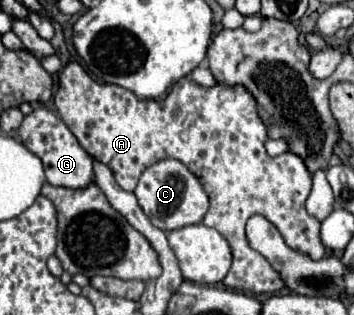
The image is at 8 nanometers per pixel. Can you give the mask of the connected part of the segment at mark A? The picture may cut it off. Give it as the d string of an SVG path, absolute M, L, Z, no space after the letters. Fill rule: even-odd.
M68 62L60 74L58 74L58 90L54 96L56 110L60 118L66 122L66 126L72 130L72 134L78 138L80 146L98 162L106 164L116 182L124 190L134 190L144 168L174 158L180 160L204 186L206 194L210 196L210 210L204 216L204 224L208 228L218 230L232 248L232 268L224 278L224 284L238 292L252 292L252 294L274 294L278 292L284 282L280 280L278 272L268 264L268 260L250 248L246 238L246 220L254 214L266 216L266 220L272 220L272 224L278 228L282 238L292 250L306 252L314 260L324 258L326 248L320 244L320 220L310 216L306 212L306 198L312 188L312 176L306 170L300 156L286 152L280 156L268 156L264 150L266 140L266 126L260 120L256 112L256 102L242 86L224 86L218 84L214 88L198 86L188 76L178 80L166 98L162 100L140 100L134 92L128 92L126 88L114 86L114 84L98 84L94 82L84 68L78 62Z

